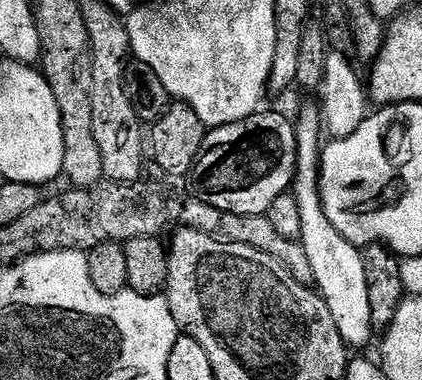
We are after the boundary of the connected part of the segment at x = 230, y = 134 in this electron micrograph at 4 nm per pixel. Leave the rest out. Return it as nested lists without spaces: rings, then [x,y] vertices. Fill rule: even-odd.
[[[259,112],[232,124],[215,126],[209,131],[200,148],[194,167],[188,175],[188,183],[193,197],[204,204],[212,204],[212,208],[220,208],[224,212],[236,212],[240,216],[264,214],[272,208],[276,196],[287,193],[293,187],[296,172],[296,132],[293,121],[282,114],[265,114]]]

